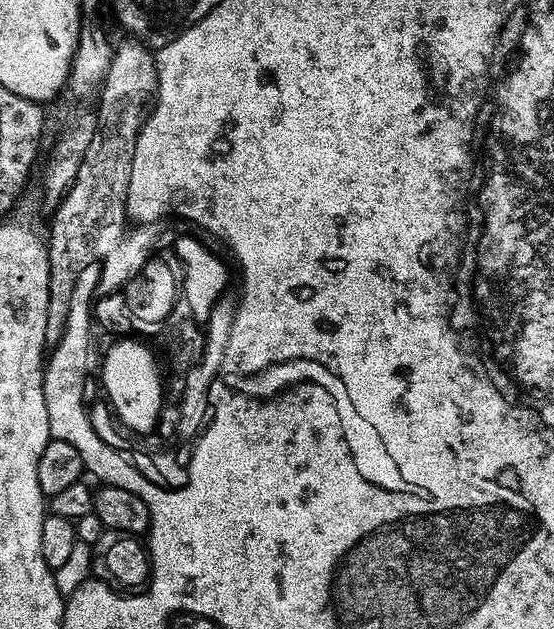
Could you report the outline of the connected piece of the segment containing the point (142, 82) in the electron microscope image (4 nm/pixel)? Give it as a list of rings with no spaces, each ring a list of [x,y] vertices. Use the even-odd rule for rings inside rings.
[[[123,39],[120,45],[114,46],[107,78],[103,81],[101,88],[98,90],[99,111],[97,110],[97,120],[95,122],[95,130],[93,131],[93,139],[90,140],[89,149],[85,151],[85,157],[81,161],[81,167],[77,170],[77,177],[73,179],[72,187],[64,195],[63,200],[58,203],[54,210],[55,218],[51,221],[51,233],[49,229],[49,238],[47,240],[47,254],[49,255],[49,320],[45,323],[45,343],[48,350],[54,350],[61,343],[61,335],[65,335],[65,323],[69,323],[69,311],[73,307],[73,291],[77,287],[77,279],[81,279],[81,271],[85,271],[85,267],[89,267],[89,263],[93,263],[93,259],[97,259],[103,252],[112,248],[117,242],[120,229],[123,229],[123,221],[127,217],[127,192],[129,191],[129,179],[131,178],[131,168],[133,167],[133,151],[137,147],[137,135],[141,135],[141,127],[145,124],[148,116],[153,108],[153,102],[156,100],[159,92],[159,80],[157,79],[157,69],[155,67],[155,53],[143,42],[134,39]]]

